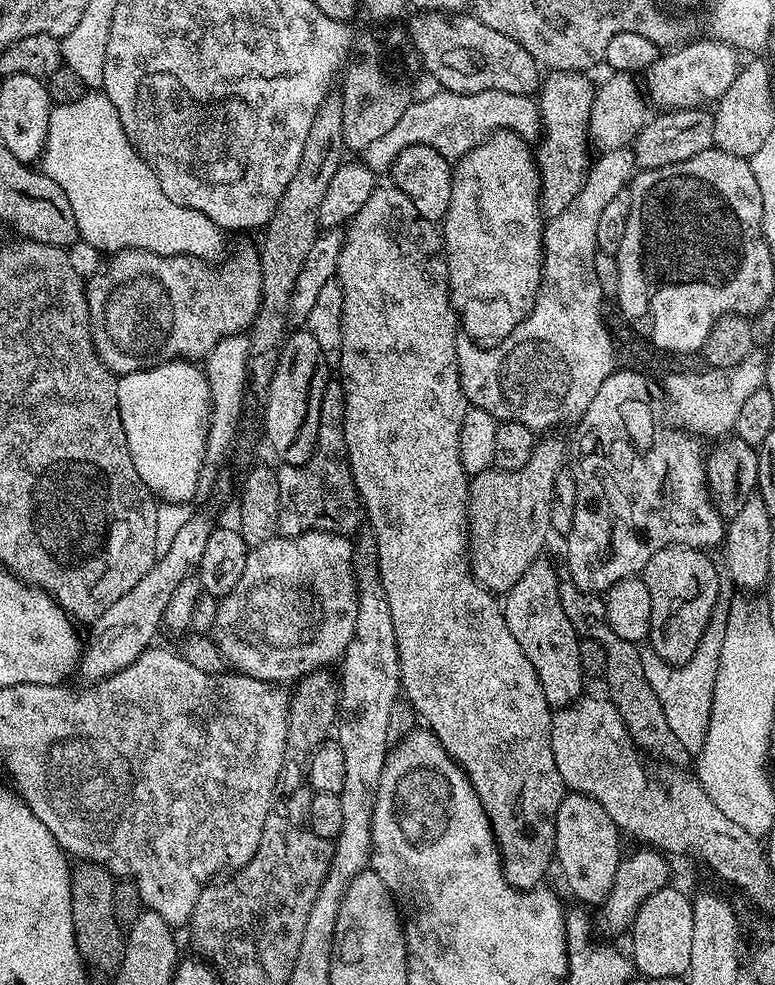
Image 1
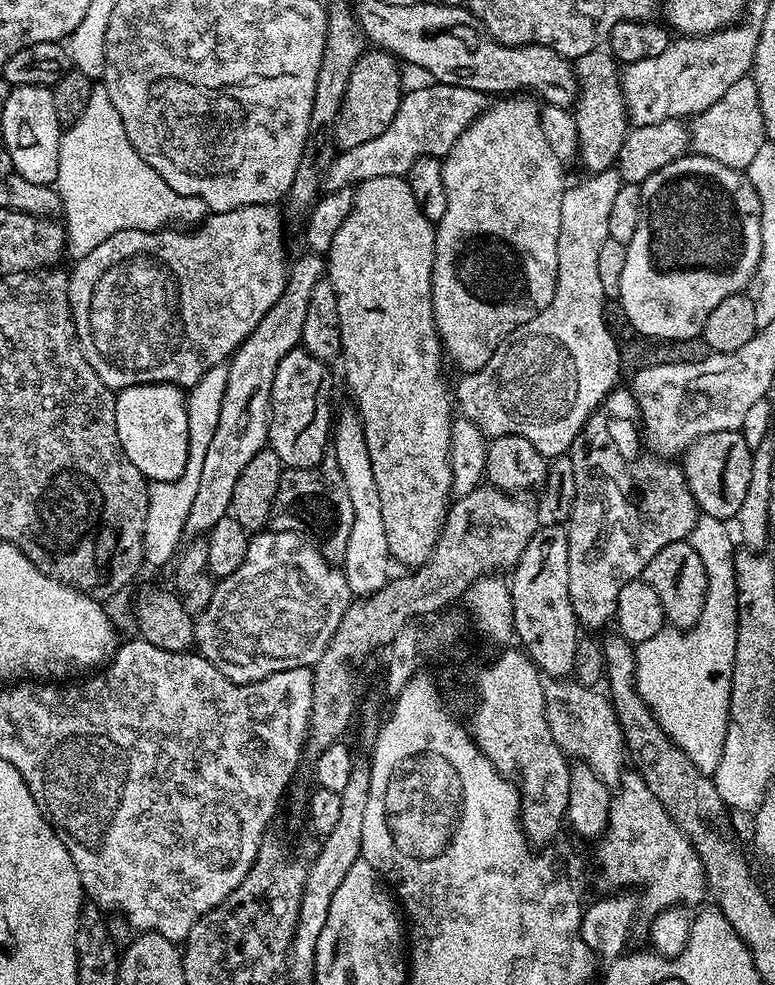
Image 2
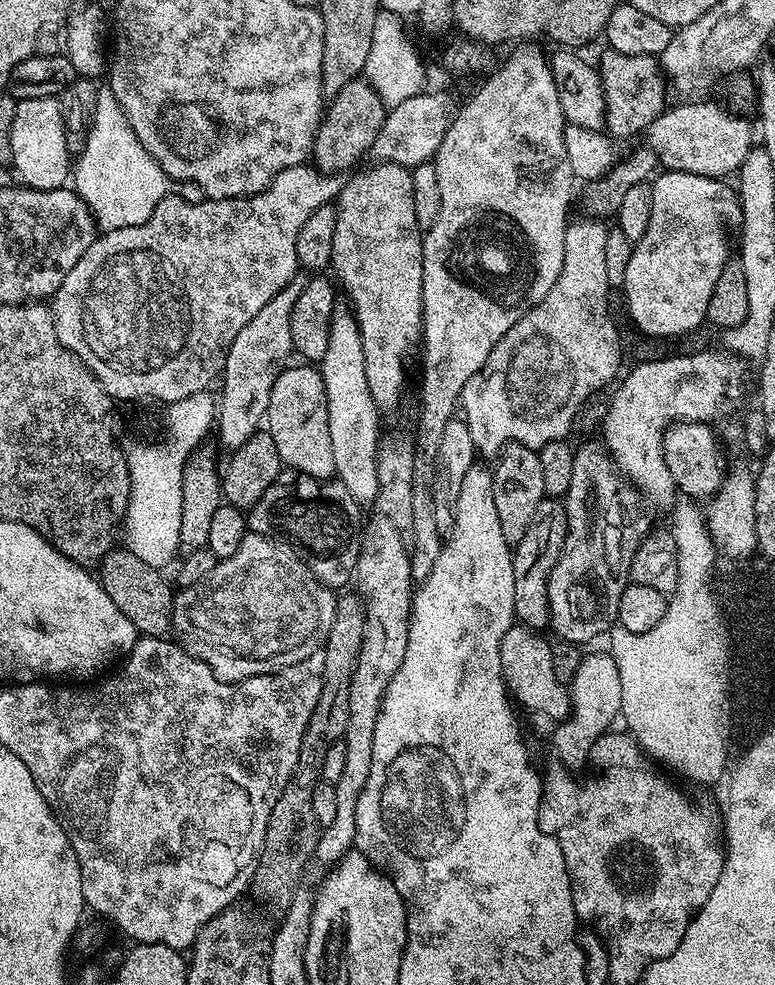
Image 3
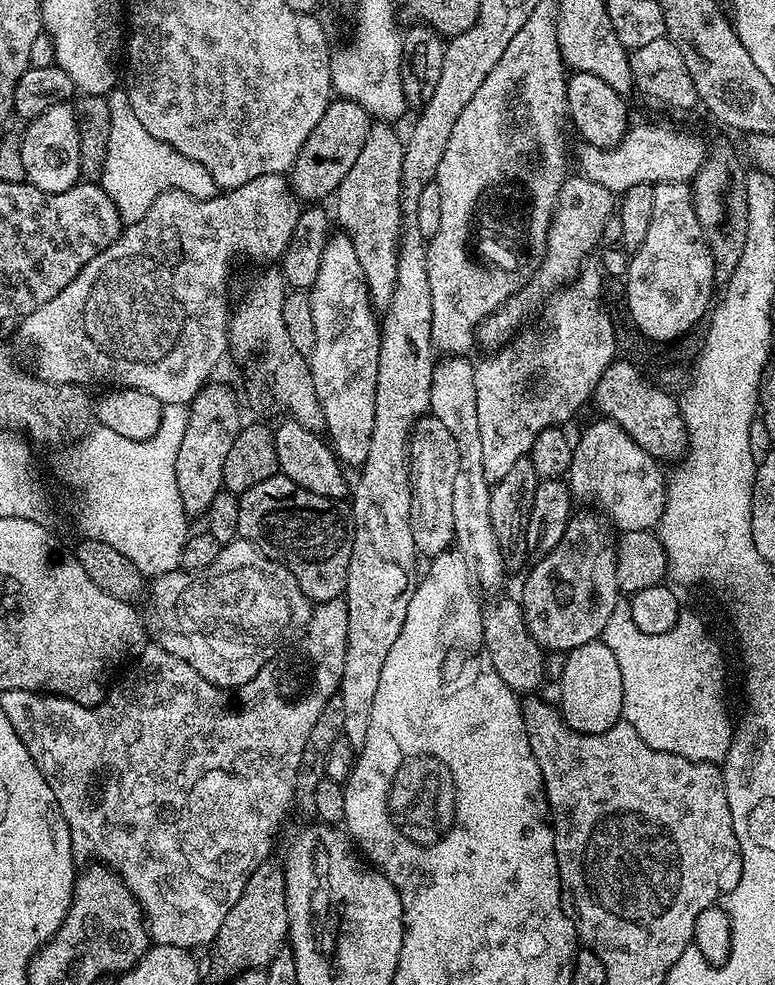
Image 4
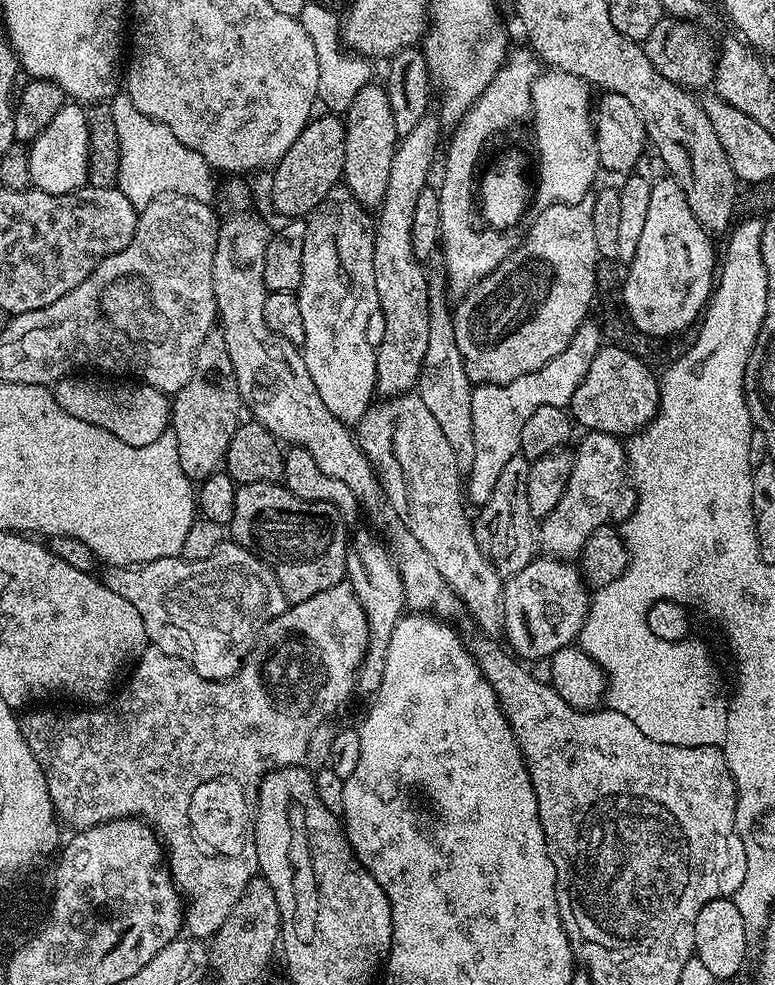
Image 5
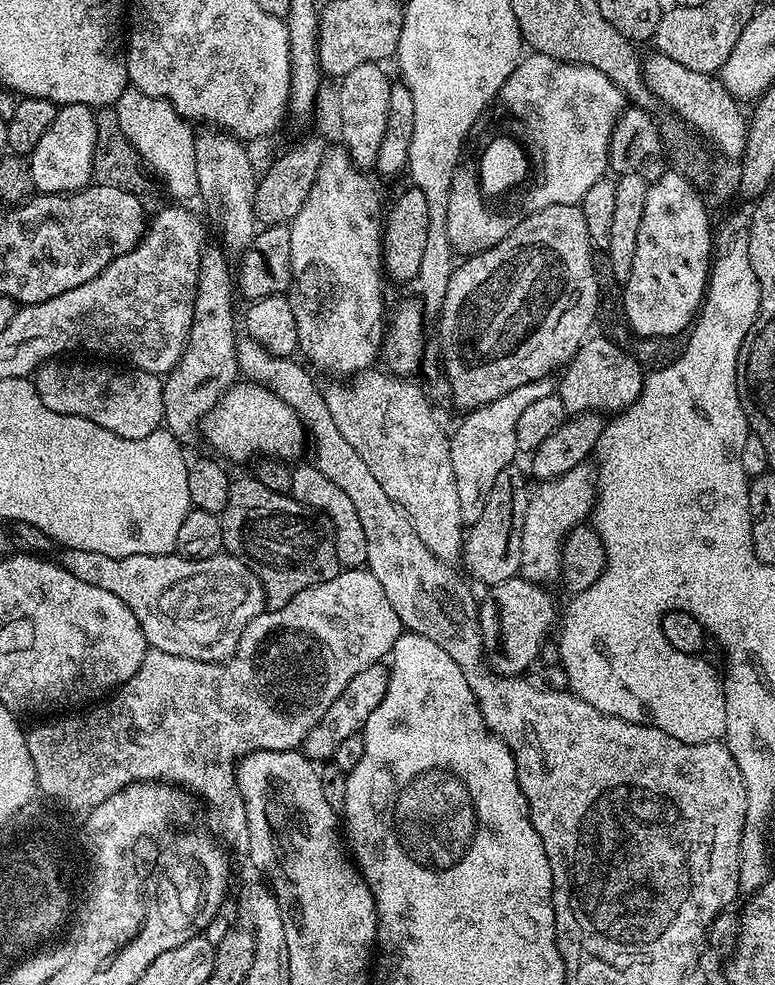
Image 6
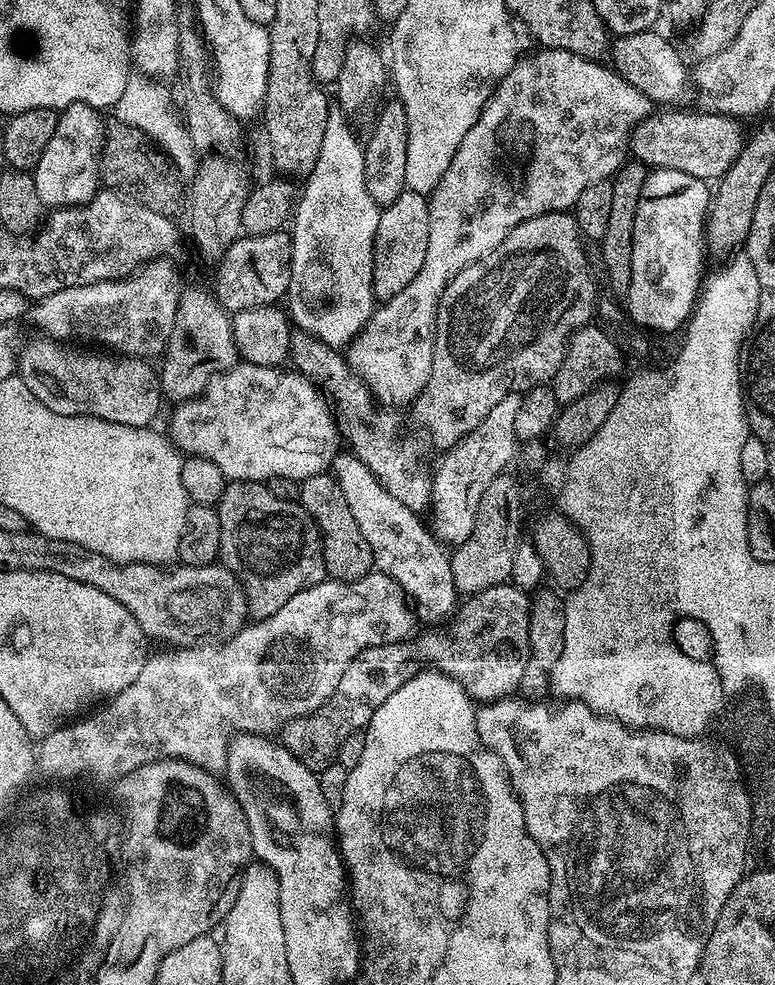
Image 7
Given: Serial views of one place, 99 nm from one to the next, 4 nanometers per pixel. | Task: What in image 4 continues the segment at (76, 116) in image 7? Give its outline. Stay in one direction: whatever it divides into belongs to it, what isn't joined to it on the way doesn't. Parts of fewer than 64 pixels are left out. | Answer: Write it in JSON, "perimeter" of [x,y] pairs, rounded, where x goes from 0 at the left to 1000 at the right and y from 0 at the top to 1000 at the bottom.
{"perimeter":[[[92,105],[65,108],[49,120],[35,123],[26,139],[28,148],[28,169],[34,169],[35,186],[43,187],[55,195],[79,195],[90,193],[105,186],[103,157],[101,156],[101,140],[103,133],[98,127],[98,112]]]}

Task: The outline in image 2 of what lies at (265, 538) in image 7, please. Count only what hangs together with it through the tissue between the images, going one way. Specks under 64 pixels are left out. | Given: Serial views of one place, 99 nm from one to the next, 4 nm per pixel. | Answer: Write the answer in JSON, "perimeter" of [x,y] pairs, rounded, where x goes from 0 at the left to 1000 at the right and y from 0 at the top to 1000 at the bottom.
{"perimeter":[[[419,465],[405,475],[366,476],[351,515],[350,539],[386,540],[406,549],[425,571],[439,571],[446,562],[446,550],[452,550],[455,534],[457,513],[452,510],[446,488],[441,486],[441,477],[436,477],[432,466]]]}

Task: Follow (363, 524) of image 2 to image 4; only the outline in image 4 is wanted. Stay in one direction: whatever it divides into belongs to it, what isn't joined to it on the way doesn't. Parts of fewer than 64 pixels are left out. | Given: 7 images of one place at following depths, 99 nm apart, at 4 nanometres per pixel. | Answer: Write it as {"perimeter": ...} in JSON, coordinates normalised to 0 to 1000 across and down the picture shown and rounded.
{"perimeter":[[[445,236],[425,239],[415,254],[413,277],[403,287],[397,302],[405,322],[405,355],[400,373],[405,396],[415,412],[421,443],[440,472],[459,477],[472,469],[472,461],[477,461],[477,441],[483,441],[483,400],[488,388],[492,330],[488,321],[484,321],[486,318],[475,297],[475,287],[467,278],[467,266],[462,266],[462,258],[457,258],[457,250]]]}

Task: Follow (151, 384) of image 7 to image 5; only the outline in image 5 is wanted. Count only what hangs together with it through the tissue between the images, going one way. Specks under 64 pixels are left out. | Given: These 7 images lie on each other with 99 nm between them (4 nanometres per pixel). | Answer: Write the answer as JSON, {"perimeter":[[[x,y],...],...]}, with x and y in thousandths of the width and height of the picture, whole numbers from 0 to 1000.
{"perimeter":[[[94,380],[83,383],[81,386],[72,387],[70,391],[70,401],[75,412],[85,416],[95,424],[106,424],[106,428],[116,428],[116,432],[132,432],[132,437],[142,437],[147,445],[163,449],[168,453],[194,453],[194,449],[204,449],[212,439],[219,435],[219,406],[213,399],[206,398],[199,392],[185,388],[165,388],[170,390],[138,390],[138,385],[129,384],[123,390],[119,386],[112,386],[112,381]]]}

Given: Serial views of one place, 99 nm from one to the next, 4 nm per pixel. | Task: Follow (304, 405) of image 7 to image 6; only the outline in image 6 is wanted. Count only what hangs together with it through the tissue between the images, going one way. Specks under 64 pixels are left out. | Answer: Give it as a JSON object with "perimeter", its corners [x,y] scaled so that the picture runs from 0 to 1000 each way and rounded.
{"perimeter":[[[306,388],[290,398],[263,426],[261,443],[280,459],[275,460],[290,468],[355,465],[377,469],[381,463],[391,461],[392,451],[395,455],[395,436],[387,428],[387,421],[350,396],[324,388]]]}

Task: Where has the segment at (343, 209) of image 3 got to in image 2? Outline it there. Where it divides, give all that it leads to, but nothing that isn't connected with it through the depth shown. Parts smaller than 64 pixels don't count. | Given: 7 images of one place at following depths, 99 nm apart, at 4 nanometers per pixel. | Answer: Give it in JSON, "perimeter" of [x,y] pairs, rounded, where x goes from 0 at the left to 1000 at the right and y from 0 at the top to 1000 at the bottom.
{"perimeter":[[[499,179],[499,180],[498,180],[498,181],[477,181],[477,182],[476,182],[476,183],[474,183],[474,184],[472,184],[472,185],[467,185],[467,186],[466,186],[466,187],[462,187],[462,188],[458,188],[458,191],[457,191],[457,209],[455,209],[455,210],[454,210],[454,212],[453,212],[453,213],[452,213],[452,218],[450,218],[450,219],[448,219],[448,221],[446,221],[446,225],[441,225],[441,229],[440,229],[440,230],[439,230],[439,232],[436,232],[436,238],[435,238],[435,240],[434,240],[434,241],[431,241],[431,246],[426,246],[426,254],[425,254],[425,255],[423,255],[423,257],[421,257],[421,282],[422,282],[422,284],[425,284],[425,285],[426,285],[426,287],[427,287],[427,288],[428,288],[428,289],[430,289],[430,290],[431,290],[431,298],[432,298],[432,299],[434,299],[434,302],[435,302],[435,303],[436,303],[436,331],[437,331],[437,332],[439,332],[439,355],[440,355],[440,358],[441,358],[441,366],[443,366],[443,365],[444,365],[444,374],[445,374],[445,378],[444,378],[444,382],[445,382],[445,384],[446,384],[446,385],[449,385],[449,394],[450,394],[450,396],[452,396],[452,397],[454,397],[454,406],[455,406],[455,408],[457,408],[457,409],[459,409],[459,410],[455,410],[455,411],[457,411],[457,416],[458,416],[458,417],[459,417],[459,419],[462,419],[462,420],[463,420],[463,422],[465,422],[465,427],[466,427],[466,428],[467,428],[467,437],[468,437],[468,438],[470,438],[470,440],[471,440],[471,441],[472,441],[472,457],[475,457],[475,458],[476,458],[476,459],[477,459],[477,477],[483,477],[483,490],[484,490],[484,491],[485,491],[485,492],[488,492],[488,506],[489,506],[489,507],[490,507],[490,509],[493,509],[493,530],[498,530],[498,550],[499,550],[499,551],[501,551],[501,563],[502,563],[502,565],[505,565],[505,568],[506,568],[506,569],[507,569],[507,570],[510,570],[510,572],[511,572],[511,569],[512,569],[512,571],[514,571],[514,572],[516,572],[516,573],[528,573],[528,575],[529,575],[529,576],[528,576],[528,578],[532,578],[532,579],[535,579],[535,578],[538,578],[538,577],[541,577],[541,576],[542,576],[542,574],[543,574],[543,573],[548,573],[548,572],[550,572],[550,571],[551,571],[551,569],[552,569],[552,568],[554,568],[554,566],[555,566],[555,562],[556,562],[556,561],[557,561],[557,559],[559,559],[559,558],[560,558],[560,554],[561,554],[561,553],[563,553],[563,551],[564,551],[564,550],[565,550],[565,546],[566,546],[566,545],[568,545],[568,539],[569,539],[569,538],[572,538],[572,537],[573,537],[573,528],[574,528],[574,526],[577,526],[577,525],[578,525],[578,517],[579,517],[579,515],[581,515],[581,509],[582,509],[582,508],[583,508],[583,507],[585,507],[585,504],[586,504],[586,501],[585,501],[585,498],[583,498],[583,470],[582,470],[582,469],[581,469],[581,441],[582,441],[582,440],[583,440],[583,428],[585,428],[585,425],[586,425],[586,402],[585,402],[585,399],[583,399],[583,398],[582,398],[582,397],[581,397],[581,390],[579,390],[579,394],[578,394],[578,386],[577,386],[577,384],[575,384],[575,383],[573,383],[573,370],[574,370],[574,374],[575,374],[575,362],[574,362],[574,359],[573,359],[573,351],[572,351],[572,349],[569,349],[569,347],[568,347],[568,340],[566,340],[566,339],[565,339],[565,335],[564,335],[564,334],[563,334],[563,328],[561,328],[561,327],[560,327],[560,307],[559,307],[559,306],[557,306],[557,275],[559,275],[559,274],[560,274],[560,250],[561,250],[561,249],[563,249],[563,227],[561,227],[561,226],[559,226],[559,224],[555,224],[555,223],[552,223],[552,222],[551,222],[551,221],[550,221],[550,217],[545,217],[545,213],[543,213],[543,212],[542,212],[542,210],[541,210],[541,209],[539,209],[539,205],[538,205],[538,204],[537,204],[537,202],[535,202],[535,201],[534,201],[534,193],[529,193],[529,189],[528,189],[528,188],[526,188],[526,185],[525,185],[525,182],[523,182],[523,180],[519,180],[519,179]]]}

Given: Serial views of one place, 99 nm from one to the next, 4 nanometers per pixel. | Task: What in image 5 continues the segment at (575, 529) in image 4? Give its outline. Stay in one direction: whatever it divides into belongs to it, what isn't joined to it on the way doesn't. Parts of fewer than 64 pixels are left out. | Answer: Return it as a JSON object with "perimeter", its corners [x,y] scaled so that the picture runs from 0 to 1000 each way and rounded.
{"perimeter":[[[688,566],[674,580],[650,589],[650,601],[645,605],[645,618],[650,620],[648,646],[655,649],[654,657],[659,665],[676,672],[702,672],[717,661],[742,655],[759,626],[760,612],[760,594],[754,592],[752,584],[742,572],[716,566]]]}

